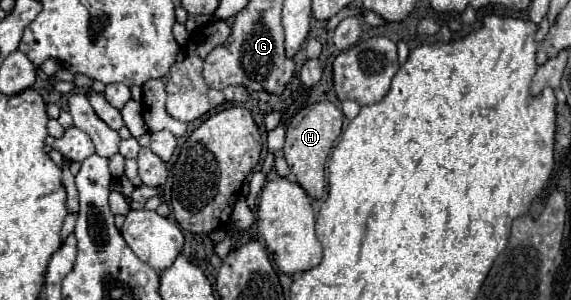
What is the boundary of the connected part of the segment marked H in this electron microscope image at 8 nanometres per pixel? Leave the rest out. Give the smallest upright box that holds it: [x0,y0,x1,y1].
[285,101,343,199]

